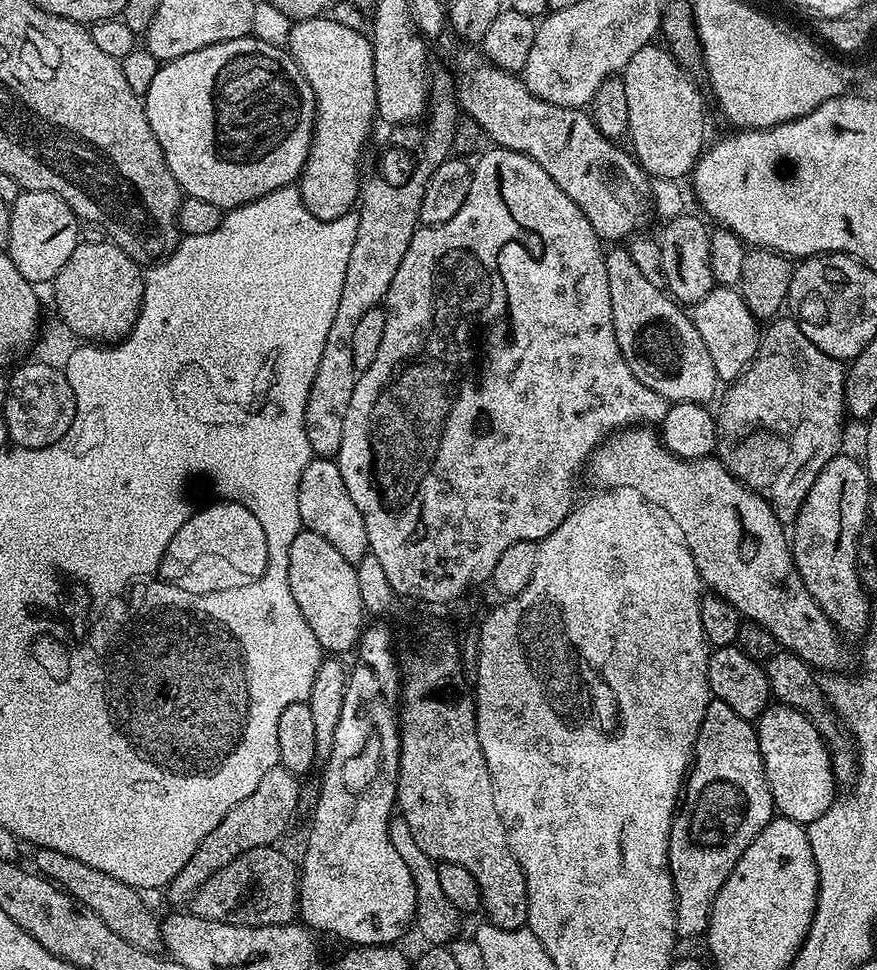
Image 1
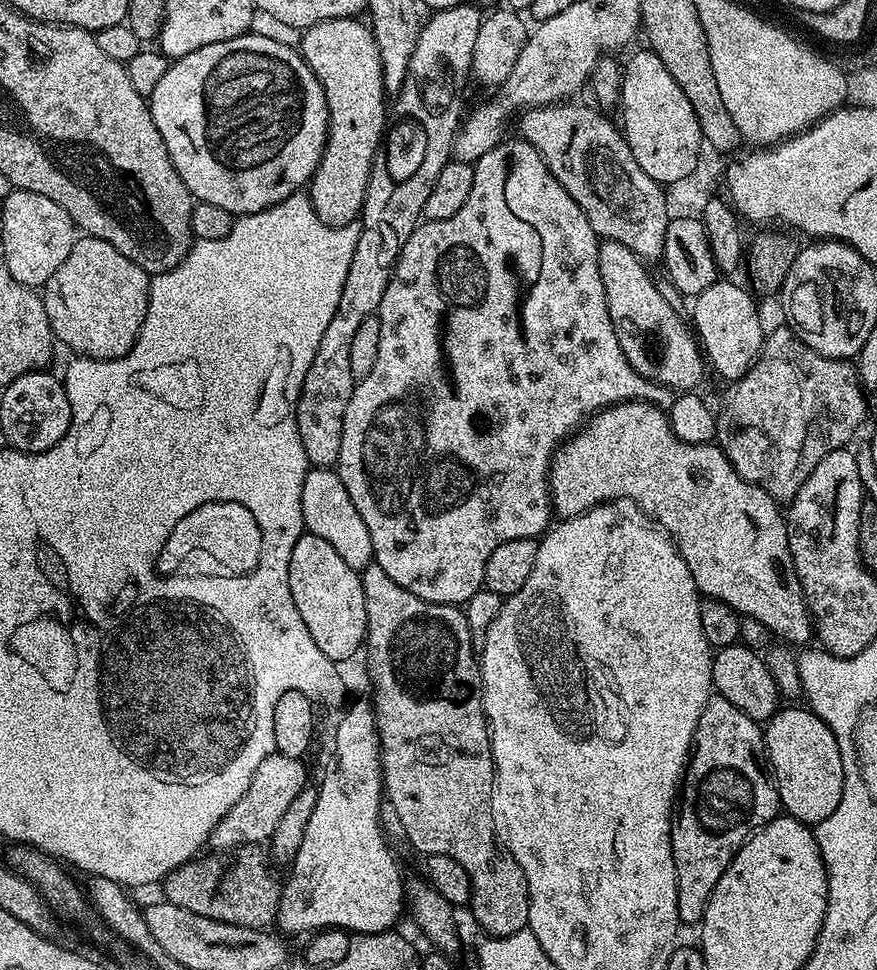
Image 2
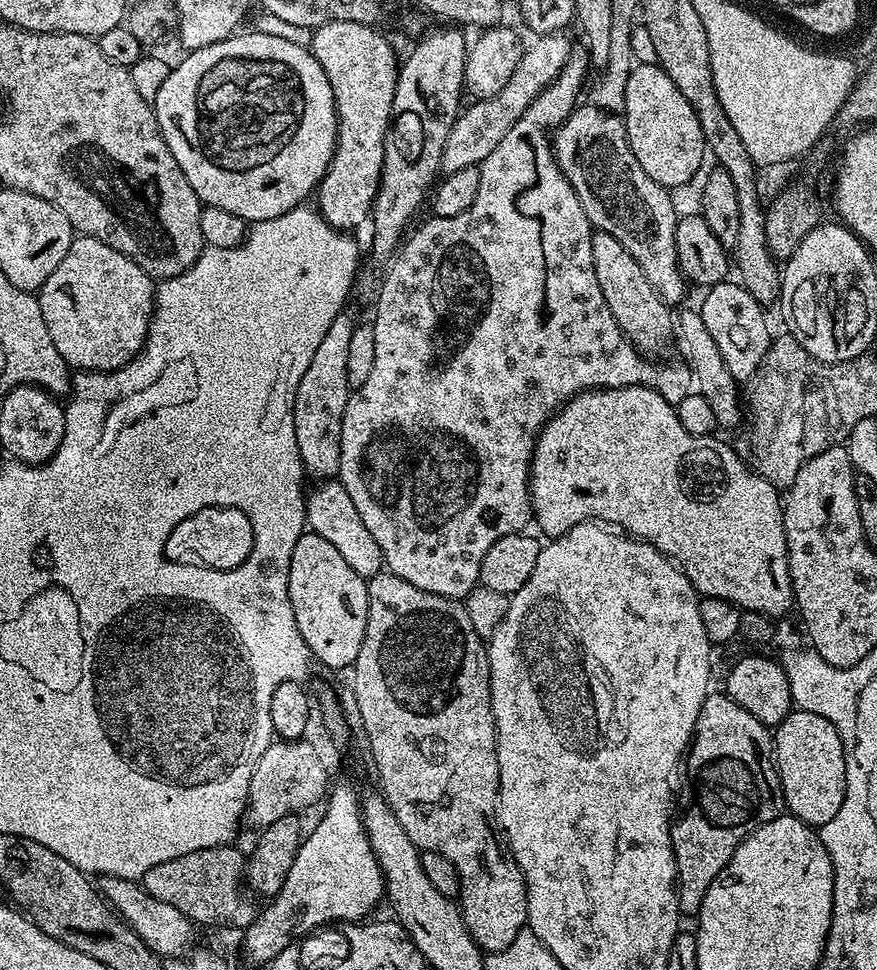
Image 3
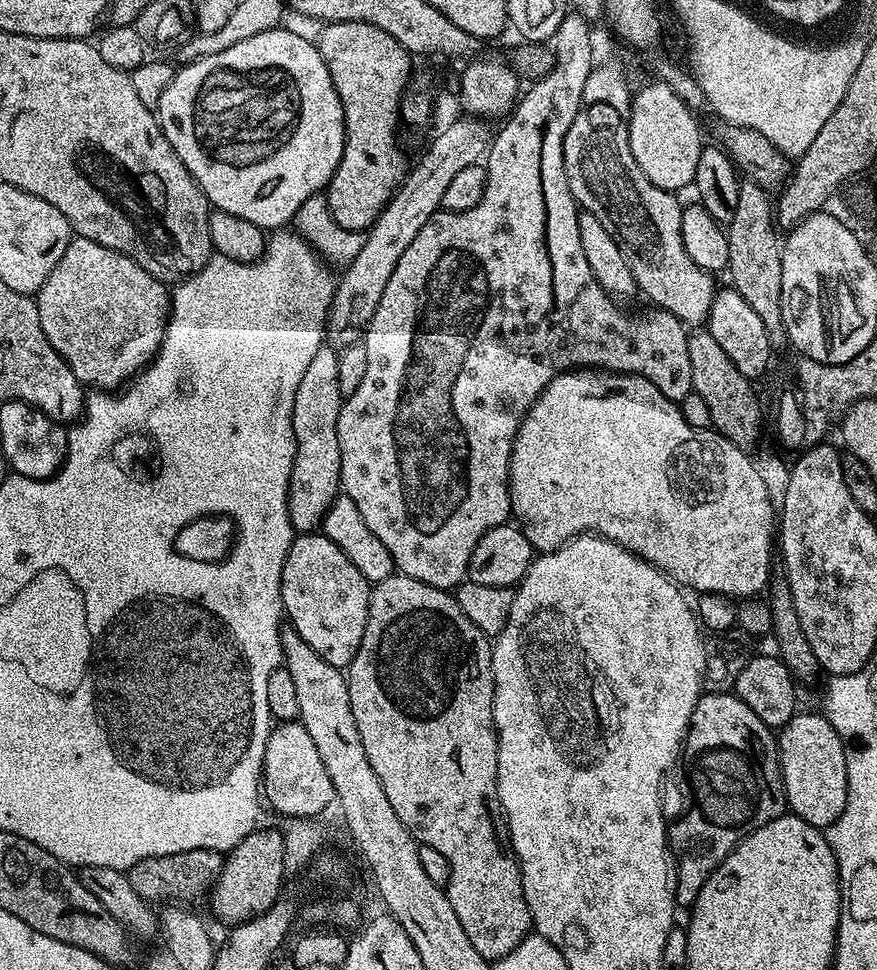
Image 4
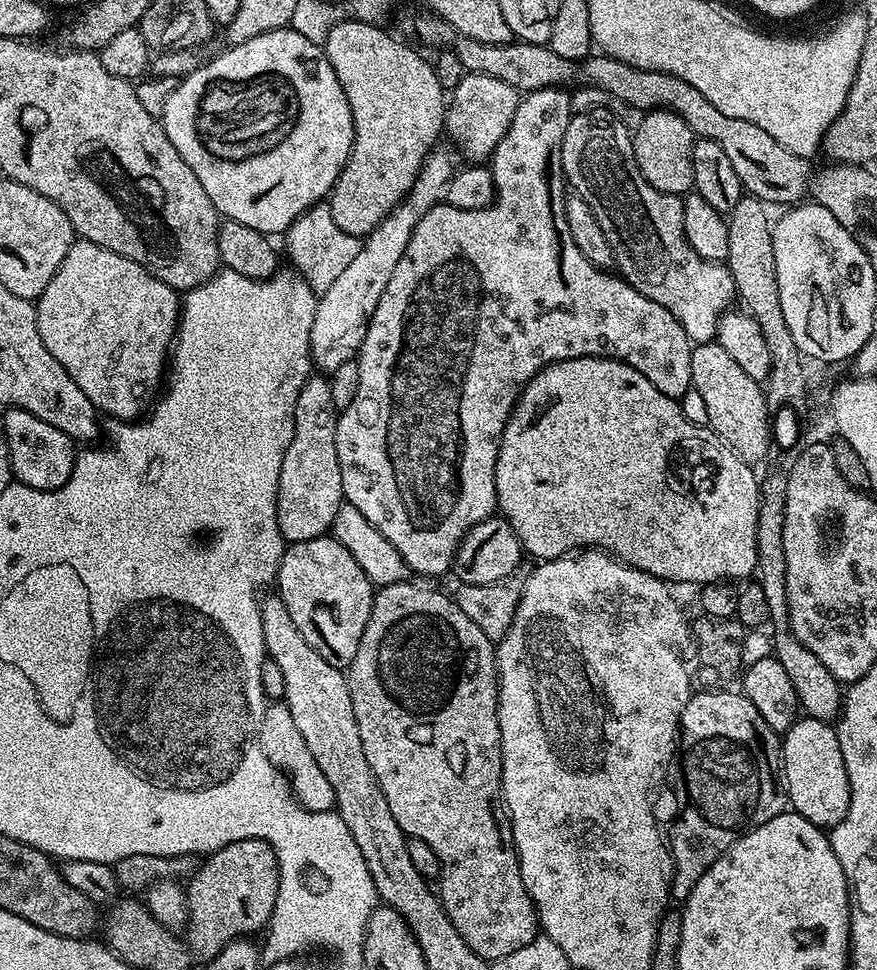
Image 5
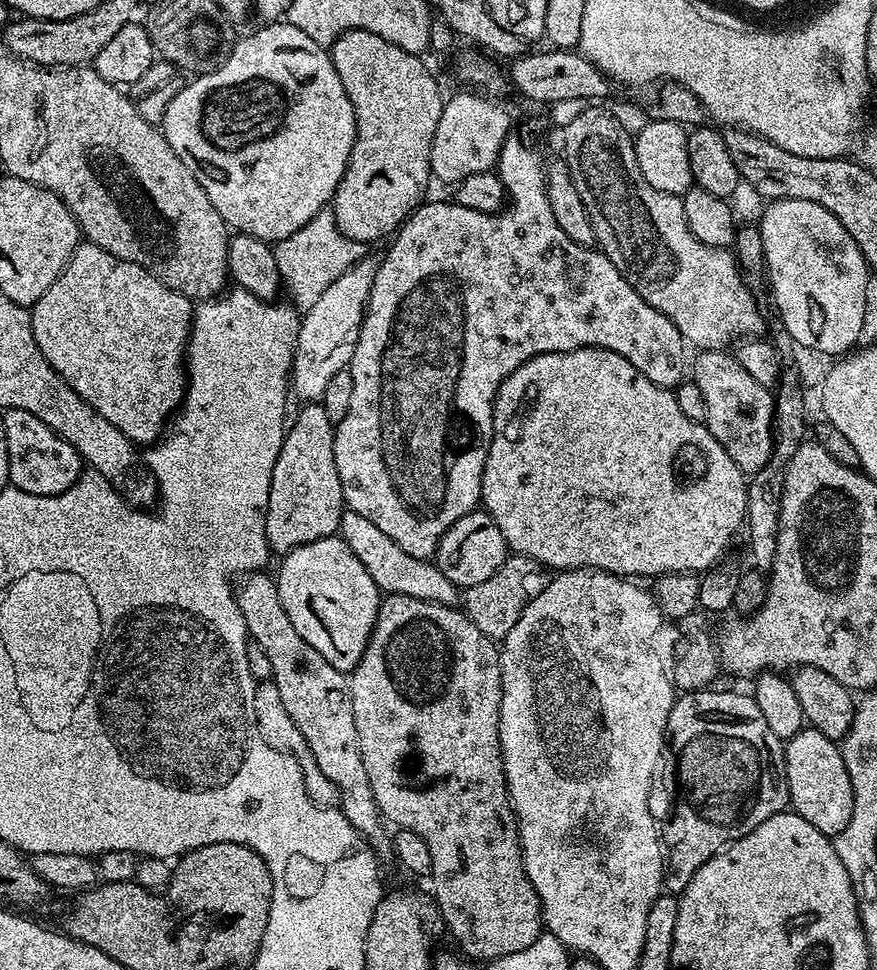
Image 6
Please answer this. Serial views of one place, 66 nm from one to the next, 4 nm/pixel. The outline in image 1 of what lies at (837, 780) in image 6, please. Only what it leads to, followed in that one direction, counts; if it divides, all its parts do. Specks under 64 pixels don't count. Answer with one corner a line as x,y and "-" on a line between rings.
776,702
765,708
754,727
762,750
773,809
783,819
805,826
822,818
822,814
826,814
838,798
838,785
832,773
828,746
818,734
812,719
789,705

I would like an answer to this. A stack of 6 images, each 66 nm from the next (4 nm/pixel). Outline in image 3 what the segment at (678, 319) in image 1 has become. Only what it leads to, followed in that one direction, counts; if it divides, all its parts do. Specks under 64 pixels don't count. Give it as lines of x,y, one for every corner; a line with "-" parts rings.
599,230
593,231
590,242
590,254
594,254
594,278
598,278
598,287
602,289
602,298
606,298
606,306
610,306
610,314
614,314
614,322
623,330
624,337
639,351
641,356
656,358
659,352
664,352
674,340
674,312
663,298
646,282
646,274
642,274
642,266
634,262
630,250
618,242
618,238

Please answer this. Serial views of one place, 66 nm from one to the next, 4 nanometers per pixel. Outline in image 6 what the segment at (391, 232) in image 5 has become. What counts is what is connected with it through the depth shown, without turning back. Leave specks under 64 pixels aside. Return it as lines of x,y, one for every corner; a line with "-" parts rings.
360,260
326,289
300,318
300,329
292,359
290,388
300,402
316,402
326,390
334,374
345,371
354,358
354,346
358,346
358,334
362,330
364,309
368,306
370,286
374,286
377,261

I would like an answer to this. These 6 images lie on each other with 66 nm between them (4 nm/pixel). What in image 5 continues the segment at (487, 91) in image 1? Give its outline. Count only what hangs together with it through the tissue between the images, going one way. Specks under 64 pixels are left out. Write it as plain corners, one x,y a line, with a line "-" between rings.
595,107
588,112
575,113
566,126
566,134
560,147
560,163
571,191
580,196
582,202
590,206
590,210
594,210
594,218
598,218
598,226
602,226
602,234
606,234
606,242
610,242
615,267
620,267
619,275
630,286
634,286
634,290
650,298
653,304
666,306
666,310
674,314
682,330
686,330
689,340
696,344
709,343
716,335
718,322
737,299
734,278
727,263
702,258
690,246
690,242
686,242
682,226
684,201
680,196
654,190
654,186
646,182
634,158
629,125
607,107

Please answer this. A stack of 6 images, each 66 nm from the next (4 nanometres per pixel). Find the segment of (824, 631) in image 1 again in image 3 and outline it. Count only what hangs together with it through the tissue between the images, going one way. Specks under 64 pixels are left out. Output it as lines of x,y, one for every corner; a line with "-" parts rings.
626,386
593,388
587,392
579,392
545,422
536,438
536,449
532,451
532,467
528,478
528,492
532,495
535,523
540,523
541,530
546,534
545,537
555,538
566,534
579,524
592,521
607,522
623,530
627,535
636,537
637,540
644,540
647,544
654,545
662,555
669,557
676,567
683,570
700,596
722,598
743,611
761,612
773,618
781,618
780,616
786,615
794,608
792,575
788,565
788,531
784,529
784,505
781,493
773,484
766,482
766,478
752,471
735,447
732,449
730,445
716,439
715,435
690,434
690,430
686,430
682,422
678,422
675,407
670,402
666,402
666,398
662,398
662,394
658,394
653,388

